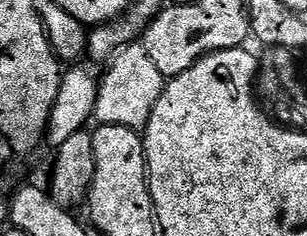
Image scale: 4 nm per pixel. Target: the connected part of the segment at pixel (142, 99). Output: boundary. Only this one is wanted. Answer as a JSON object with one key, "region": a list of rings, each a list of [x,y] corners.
{"region":[[[141,44],[124,46],[110,59],[107,68],[99,78],[94,121],[105,126],[120,126],[140,132],[146,130],[149,116],[153,116],[153,108],[157,108],[157,100],[161,100],[165,85],[163,74],[157,72],[149,52],[145,52]]]}

